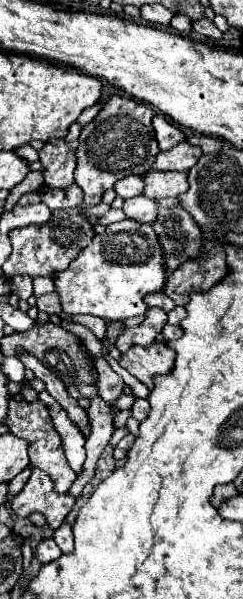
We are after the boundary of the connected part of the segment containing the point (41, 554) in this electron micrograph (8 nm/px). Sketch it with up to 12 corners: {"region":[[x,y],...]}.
{"region":[[53,539],[37,545],[35,557],[45,565],[61,555]]}

